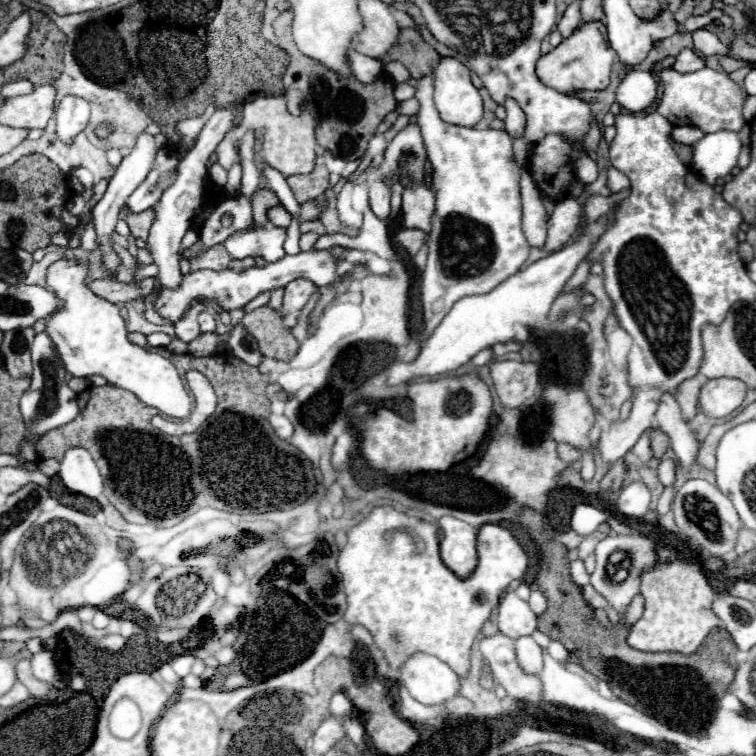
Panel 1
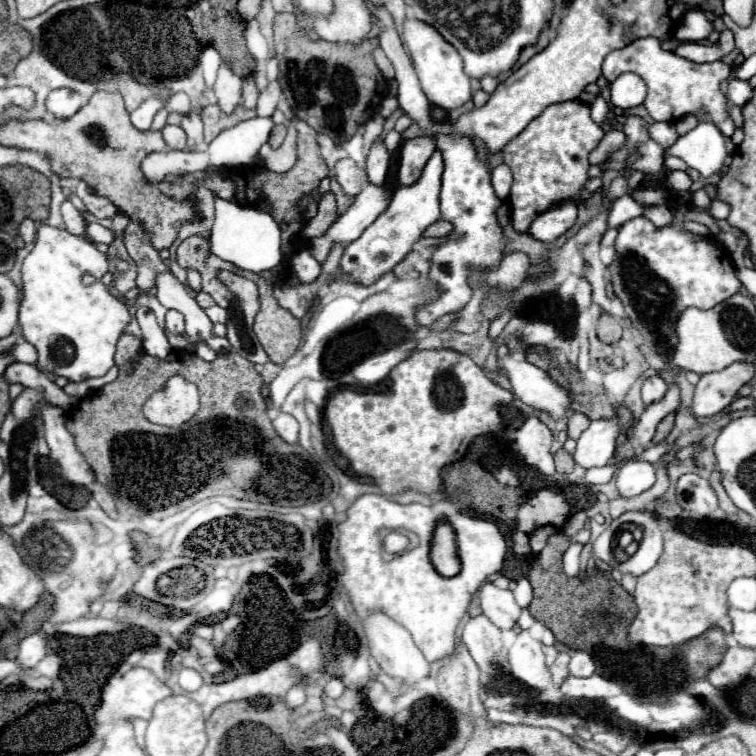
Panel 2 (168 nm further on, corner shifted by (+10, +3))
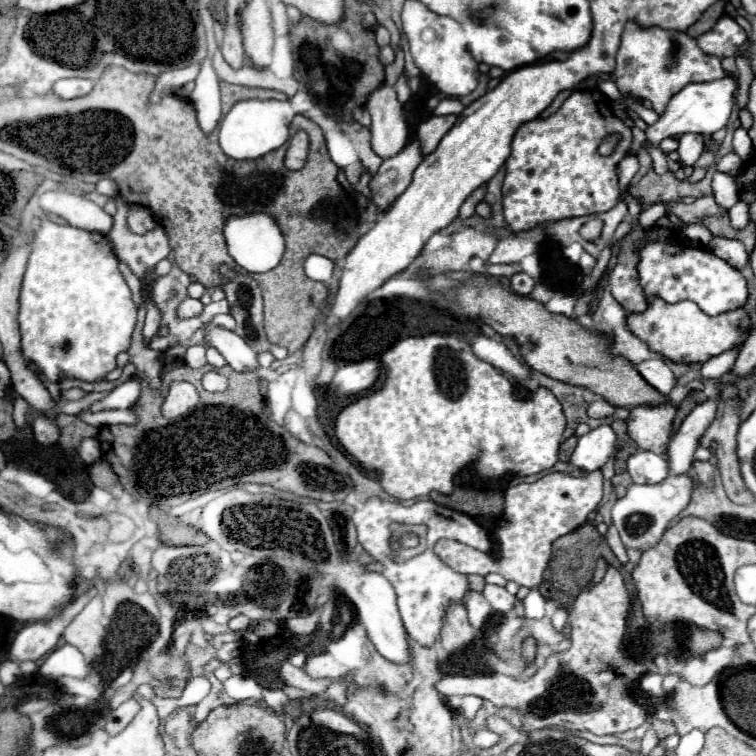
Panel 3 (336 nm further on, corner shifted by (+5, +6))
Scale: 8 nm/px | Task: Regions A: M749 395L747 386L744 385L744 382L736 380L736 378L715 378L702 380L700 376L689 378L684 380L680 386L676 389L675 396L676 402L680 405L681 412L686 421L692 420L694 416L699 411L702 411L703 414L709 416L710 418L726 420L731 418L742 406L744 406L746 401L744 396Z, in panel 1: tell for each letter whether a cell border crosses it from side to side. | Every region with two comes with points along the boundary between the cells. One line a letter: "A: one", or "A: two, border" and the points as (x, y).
A: two, border (703, 382), (698, 394), (698, 408), (700, 410)

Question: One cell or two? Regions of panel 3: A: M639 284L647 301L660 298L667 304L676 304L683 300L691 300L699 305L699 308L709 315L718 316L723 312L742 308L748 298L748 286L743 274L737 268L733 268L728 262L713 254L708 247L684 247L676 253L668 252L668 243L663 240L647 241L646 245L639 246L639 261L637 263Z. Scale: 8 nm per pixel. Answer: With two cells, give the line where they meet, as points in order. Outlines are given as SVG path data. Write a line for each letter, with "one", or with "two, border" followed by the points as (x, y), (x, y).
A: one

